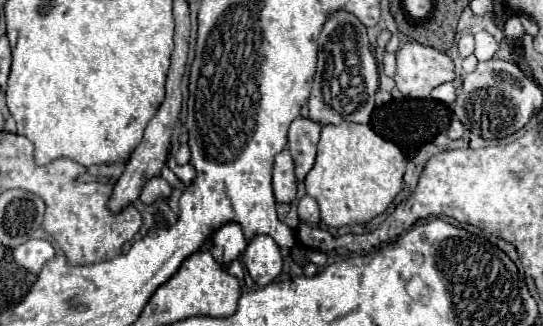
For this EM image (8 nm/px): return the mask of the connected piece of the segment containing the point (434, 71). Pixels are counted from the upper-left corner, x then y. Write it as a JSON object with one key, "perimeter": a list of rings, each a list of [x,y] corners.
{"perimeter":[[[416,41],[398,49],[398,67],[394,73],[396,87],[412,99],[428,99],[430,91],[454,79],[454,63],[446,53]]]}

